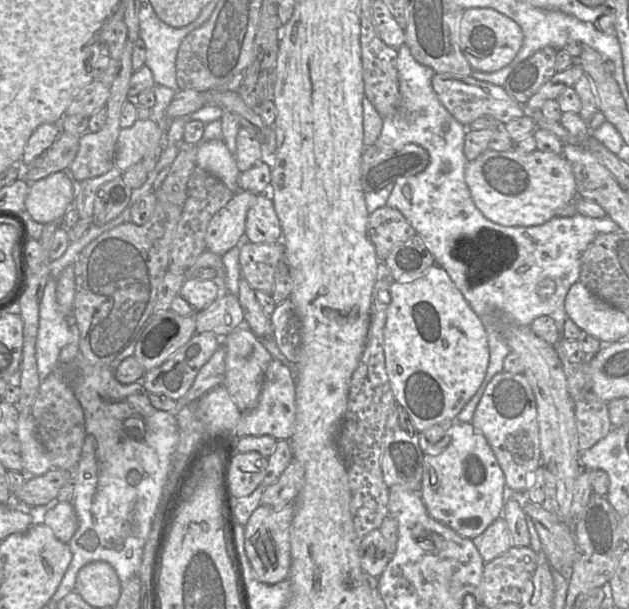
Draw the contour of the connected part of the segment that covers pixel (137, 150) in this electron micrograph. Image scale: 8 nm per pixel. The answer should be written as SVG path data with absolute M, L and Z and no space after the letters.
M137 120L131 127L120 131L115 153L115 167L124 172L141 162L158 145L164 144L166 131L154 121Z

